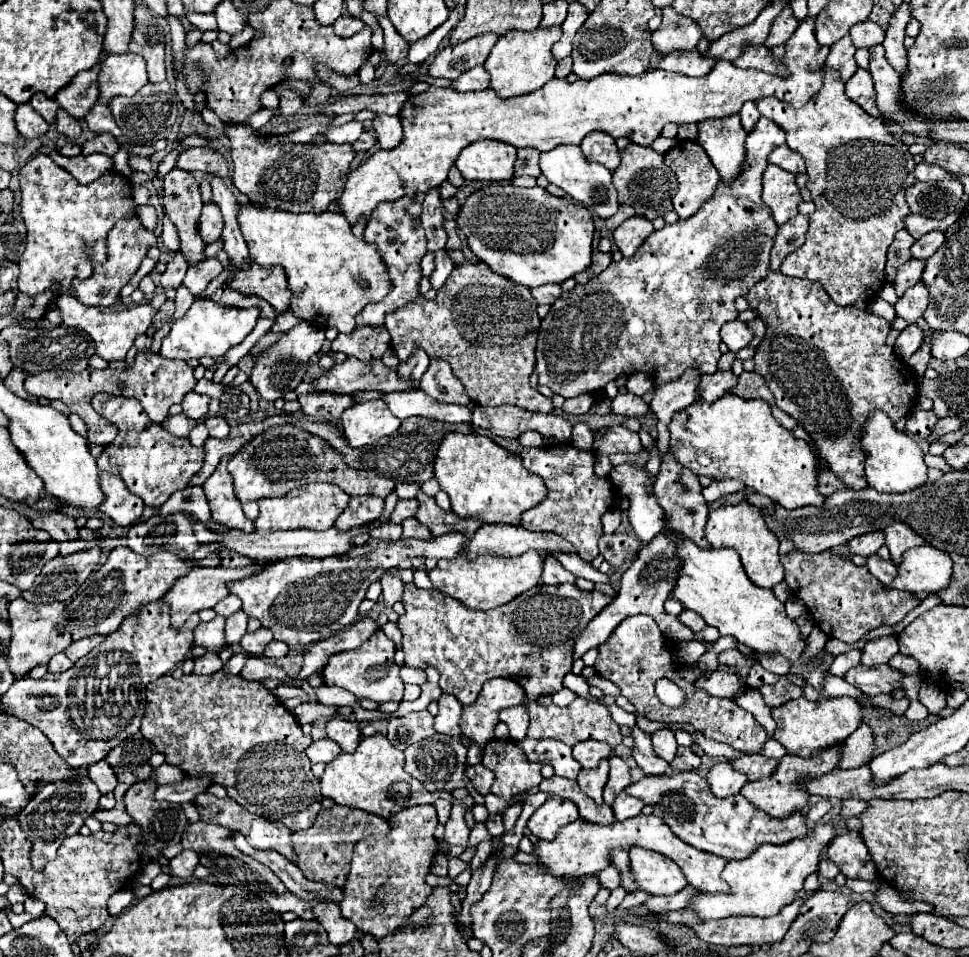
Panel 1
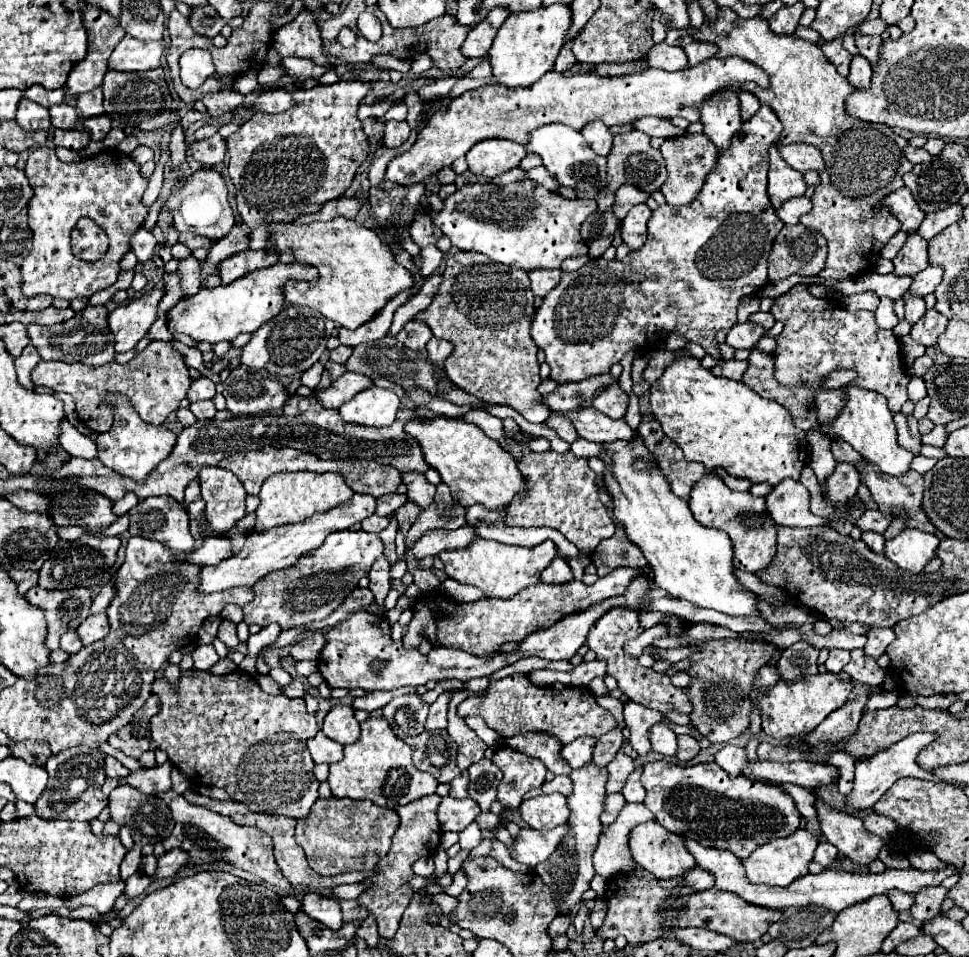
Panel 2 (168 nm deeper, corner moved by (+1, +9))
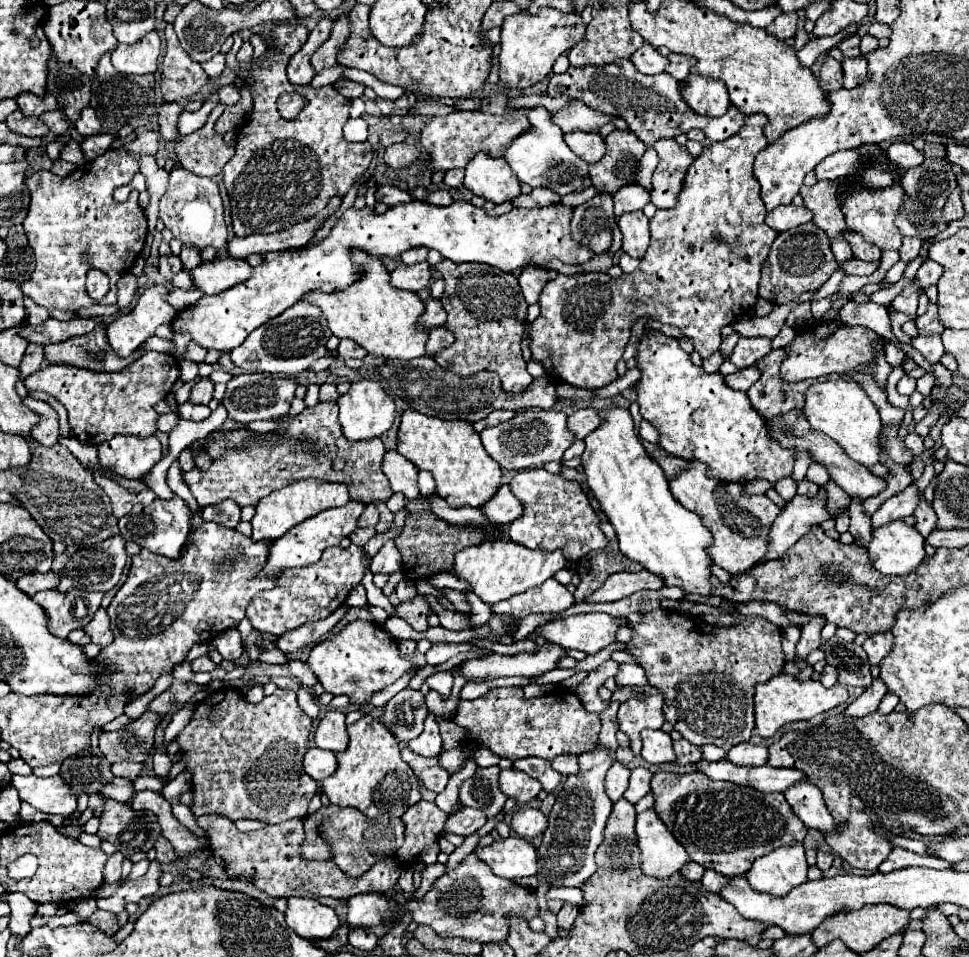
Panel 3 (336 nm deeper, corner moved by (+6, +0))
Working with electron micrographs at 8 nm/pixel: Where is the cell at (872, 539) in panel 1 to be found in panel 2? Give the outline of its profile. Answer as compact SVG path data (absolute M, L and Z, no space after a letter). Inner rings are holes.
M867 509L855 525L857 525L861 531L885 533L885 529L889 527L889 523L891 523L891 521L887 521L887 517L883 517L883 513L879 513L877 509Z

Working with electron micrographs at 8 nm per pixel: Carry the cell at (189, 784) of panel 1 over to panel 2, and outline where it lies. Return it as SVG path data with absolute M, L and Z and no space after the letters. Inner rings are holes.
M165 761L161 767L153 767L153 769L141 769L137 773L131 773L129 777L125 777L123 781L133 785L135 789L139 789L141 793L147 795L157 795L163 791L171 789L171 773L173 765L169 761Z

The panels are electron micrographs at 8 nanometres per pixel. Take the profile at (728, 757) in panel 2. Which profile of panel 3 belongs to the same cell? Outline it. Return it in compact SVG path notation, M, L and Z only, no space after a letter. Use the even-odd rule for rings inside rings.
M742 742L742 744L736 744L734 748L728 750L726 760L734 762L738 766L762 766L768 762L768 746Z

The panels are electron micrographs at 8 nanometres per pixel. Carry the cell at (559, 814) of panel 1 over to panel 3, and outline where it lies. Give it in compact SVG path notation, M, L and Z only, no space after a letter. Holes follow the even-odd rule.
M518 808L512 816L512 830L526 838L526 840L532 840L536 836L540 836L544 830L546 830L546 816L540 812L540 810L534 810L534 808Z

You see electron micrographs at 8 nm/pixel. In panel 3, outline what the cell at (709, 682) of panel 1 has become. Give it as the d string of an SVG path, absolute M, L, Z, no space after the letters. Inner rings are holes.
M662 694L654 696L634 696L628 702L620 704L618 710L618 726L630 738L630 748L638 756L642 750L640 732L644 728L662 728Z

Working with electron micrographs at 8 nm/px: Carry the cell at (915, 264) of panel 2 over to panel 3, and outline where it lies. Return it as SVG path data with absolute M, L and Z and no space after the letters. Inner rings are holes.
M912 236L912 238L902 238L902 246L900 246L900 260L904 262L910 262L914 260L918 254L920 254L920 248L922 248L922 238L918 236Z

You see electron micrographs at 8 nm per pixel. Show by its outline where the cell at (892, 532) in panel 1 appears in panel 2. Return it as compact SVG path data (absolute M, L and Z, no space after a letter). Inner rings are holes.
M869 463L857 465L857 469L861 473L861 479L869 487L869 491L871 491L881 513L891 515L893 521L899 519L899 517L905 517L905 527L909 527L909 529L935 533L935 527L927 521L927 515L921 511L921 499L923 499L923 475L921 473L911 471L911 473L905 473L903 477L887 477L885 473L879 473L879 469L871 467Z

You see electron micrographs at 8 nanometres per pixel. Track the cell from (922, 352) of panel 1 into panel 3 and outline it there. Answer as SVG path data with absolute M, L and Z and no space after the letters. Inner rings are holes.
M928 302L926 314L916 318L916 326L918 326L920 334L934 334L934 332L942 332L944 330L944 326L938 320L938 304L936 302Z

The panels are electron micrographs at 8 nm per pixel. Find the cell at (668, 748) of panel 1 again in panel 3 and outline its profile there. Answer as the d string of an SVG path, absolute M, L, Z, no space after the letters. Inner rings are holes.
M644 730L642 732L642 758L648 764L662 764L662 762L672 762L674 750L672 750L672 738L662 732L662 730Z

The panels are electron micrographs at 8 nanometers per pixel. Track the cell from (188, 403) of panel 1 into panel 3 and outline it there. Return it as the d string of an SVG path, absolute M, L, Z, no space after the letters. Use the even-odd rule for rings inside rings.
M202 378L200 382L194 384L194 388L190 392L190 402L192 404L208 404L212 400L212 392L214 392L214 384L210 382L210 378Z

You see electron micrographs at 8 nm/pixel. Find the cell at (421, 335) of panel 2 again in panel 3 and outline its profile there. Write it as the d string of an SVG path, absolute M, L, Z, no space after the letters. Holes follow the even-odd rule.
M428 296L426 300L426 314L422 314L422 326L426 326L426 330L440 326L446 322L446 312L442 310L442 302Z

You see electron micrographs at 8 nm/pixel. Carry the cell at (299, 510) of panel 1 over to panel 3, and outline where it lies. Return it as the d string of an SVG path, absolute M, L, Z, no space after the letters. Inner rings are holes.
M314 478L308 480L298 480L294 484L288 484L276 492L272 492L270 496L262 498L262 502L258 502L256 506L256 514L252 518L252 538L254 540L278 540L280 536L284 536L290 528L294 528L296 524L304 522L306 518L326 510L326 508L334 508L334 506L344 506L350 500L348 494L348 486L346 484L338 484L338 482L320 482Z

